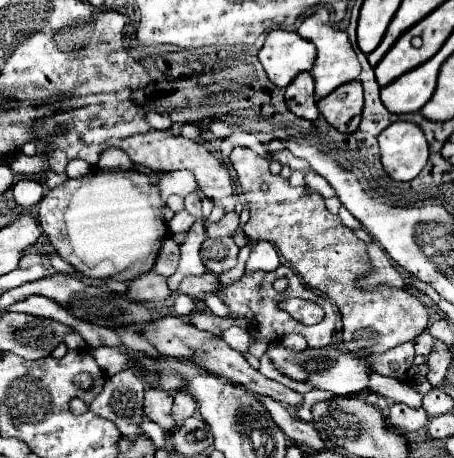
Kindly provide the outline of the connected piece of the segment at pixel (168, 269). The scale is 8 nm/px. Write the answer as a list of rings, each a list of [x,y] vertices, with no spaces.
[[[167,237],[163,241],[163,249],[159,253],[159,259],[157,259],[153,271],[169,277],[177,271],[177,265],[179,265],[179,245],[171,237]]]

